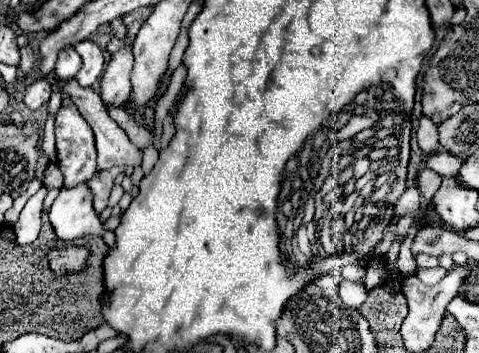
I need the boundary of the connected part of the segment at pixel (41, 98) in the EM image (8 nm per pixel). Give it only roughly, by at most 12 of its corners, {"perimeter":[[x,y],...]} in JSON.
{"perimeter":[[47,79],[33,81],[25,91],[25,105],[41,109],[51,95]]}

